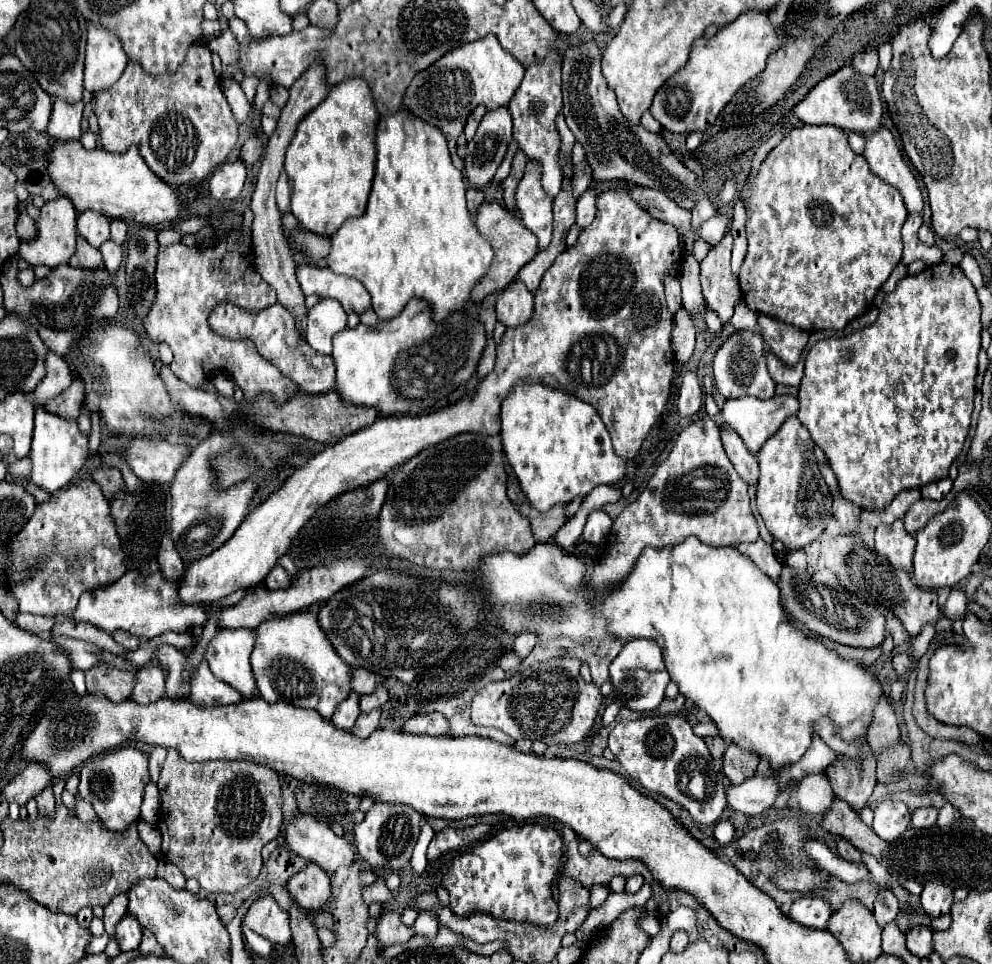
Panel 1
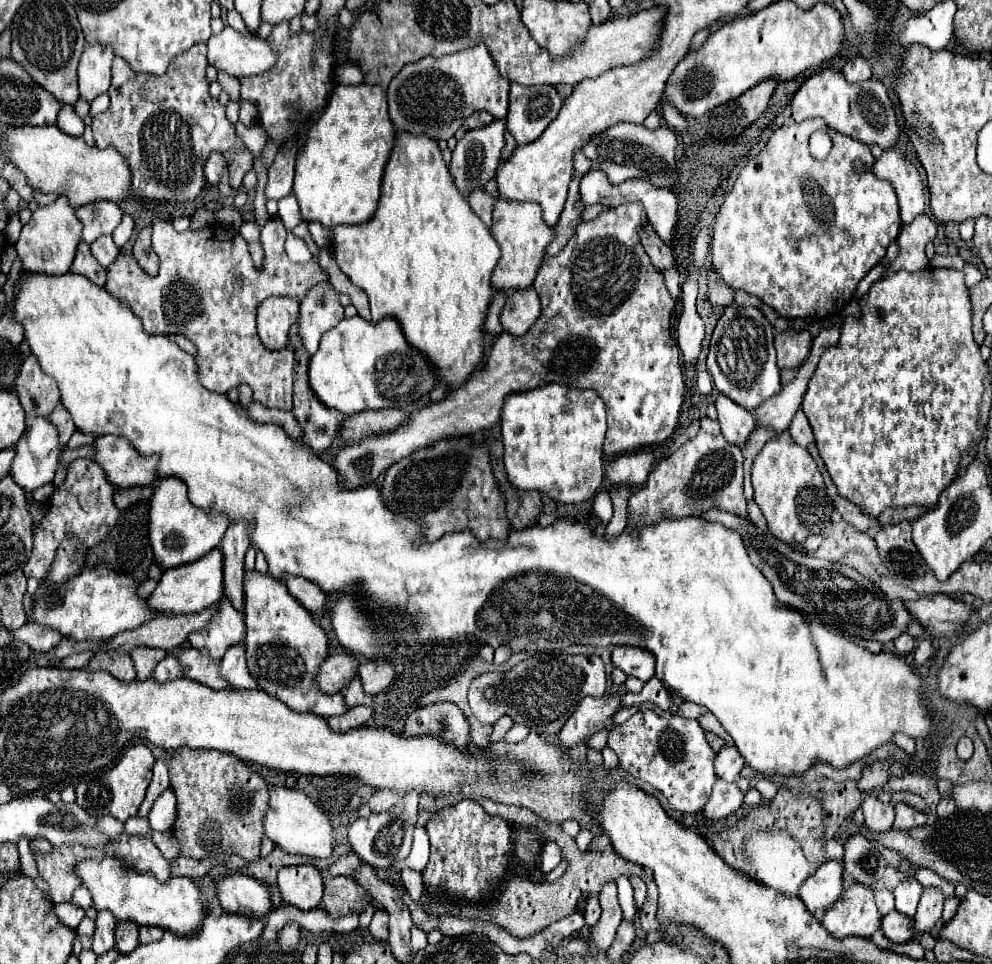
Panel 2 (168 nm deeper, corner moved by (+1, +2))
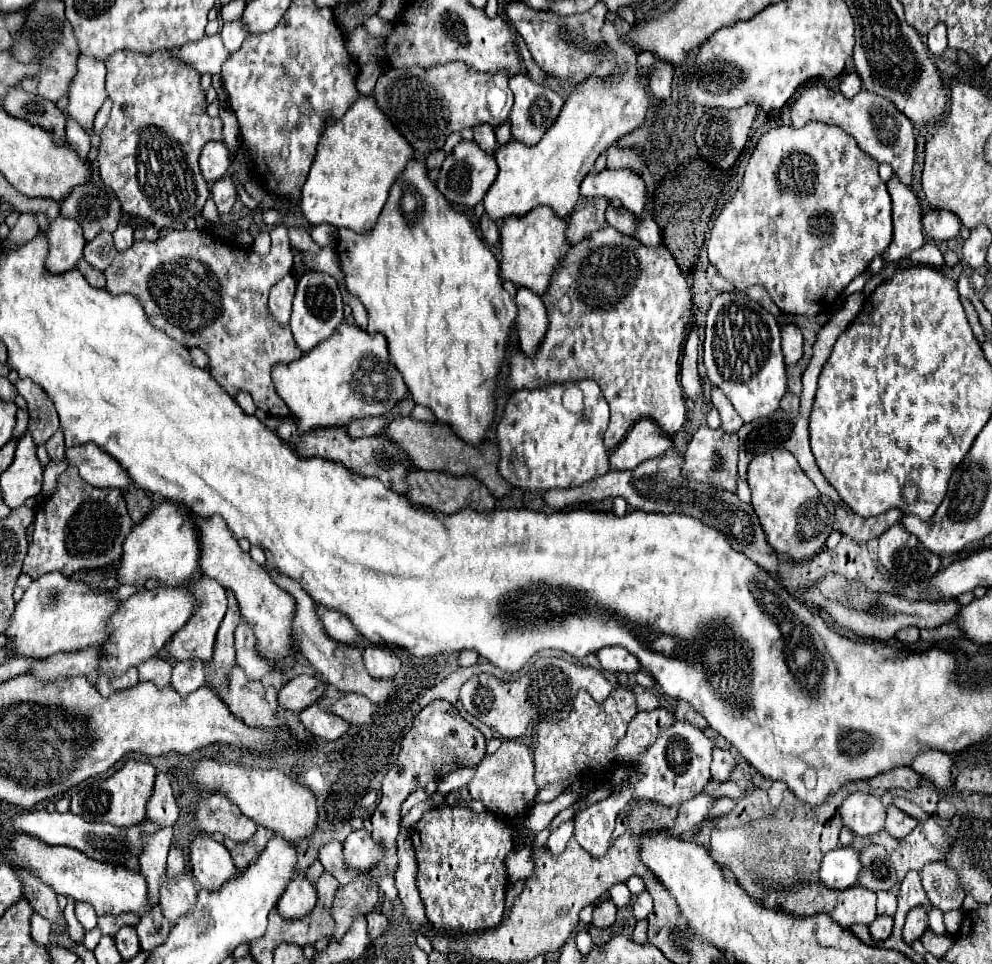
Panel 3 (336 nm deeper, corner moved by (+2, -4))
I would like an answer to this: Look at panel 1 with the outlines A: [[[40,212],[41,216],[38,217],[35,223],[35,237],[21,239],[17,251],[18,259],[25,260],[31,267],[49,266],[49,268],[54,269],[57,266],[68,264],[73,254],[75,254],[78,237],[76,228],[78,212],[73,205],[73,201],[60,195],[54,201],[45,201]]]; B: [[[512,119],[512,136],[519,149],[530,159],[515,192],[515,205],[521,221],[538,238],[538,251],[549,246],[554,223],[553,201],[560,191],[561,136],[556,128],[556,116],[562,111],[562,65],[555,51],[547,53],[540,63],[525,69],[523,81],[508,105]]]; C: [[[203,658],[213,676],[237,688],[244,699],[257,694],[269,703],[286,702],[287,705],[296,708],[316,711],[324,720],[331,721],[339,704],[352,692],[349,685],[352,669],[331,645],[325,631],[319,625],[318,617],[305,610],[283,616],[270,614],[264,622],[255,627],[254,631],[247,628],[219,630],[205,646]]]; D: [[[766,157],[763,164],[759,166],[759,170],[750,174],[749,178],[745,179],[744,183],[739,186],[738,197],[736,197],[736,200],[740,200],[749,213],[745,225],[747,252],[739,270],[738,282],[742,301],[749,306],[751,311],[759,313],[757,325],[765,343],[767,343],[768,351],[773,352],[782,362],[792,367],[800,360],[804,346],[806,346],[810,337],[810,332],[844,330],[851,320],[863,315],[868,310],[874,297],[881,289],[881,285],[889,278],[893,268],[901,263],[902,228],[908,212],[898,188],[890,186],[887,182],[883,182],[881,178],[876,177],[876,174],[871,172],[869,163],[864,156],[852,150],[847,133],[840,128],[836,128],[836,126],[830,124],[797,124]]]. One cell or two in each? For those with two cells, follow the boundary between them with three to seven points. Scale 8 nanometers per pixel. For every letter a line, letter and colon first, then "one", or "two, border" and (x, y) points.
A: one
B: two, border (530, 159), (537, 158), (541, 162), (541, 186), (553, 197)
C: two, border (254, 630), (254, 644), (249, 660), (257, 693)
D: two, border (759, 313), (791, 323), (796, 327), (805, 329), (809, 333)

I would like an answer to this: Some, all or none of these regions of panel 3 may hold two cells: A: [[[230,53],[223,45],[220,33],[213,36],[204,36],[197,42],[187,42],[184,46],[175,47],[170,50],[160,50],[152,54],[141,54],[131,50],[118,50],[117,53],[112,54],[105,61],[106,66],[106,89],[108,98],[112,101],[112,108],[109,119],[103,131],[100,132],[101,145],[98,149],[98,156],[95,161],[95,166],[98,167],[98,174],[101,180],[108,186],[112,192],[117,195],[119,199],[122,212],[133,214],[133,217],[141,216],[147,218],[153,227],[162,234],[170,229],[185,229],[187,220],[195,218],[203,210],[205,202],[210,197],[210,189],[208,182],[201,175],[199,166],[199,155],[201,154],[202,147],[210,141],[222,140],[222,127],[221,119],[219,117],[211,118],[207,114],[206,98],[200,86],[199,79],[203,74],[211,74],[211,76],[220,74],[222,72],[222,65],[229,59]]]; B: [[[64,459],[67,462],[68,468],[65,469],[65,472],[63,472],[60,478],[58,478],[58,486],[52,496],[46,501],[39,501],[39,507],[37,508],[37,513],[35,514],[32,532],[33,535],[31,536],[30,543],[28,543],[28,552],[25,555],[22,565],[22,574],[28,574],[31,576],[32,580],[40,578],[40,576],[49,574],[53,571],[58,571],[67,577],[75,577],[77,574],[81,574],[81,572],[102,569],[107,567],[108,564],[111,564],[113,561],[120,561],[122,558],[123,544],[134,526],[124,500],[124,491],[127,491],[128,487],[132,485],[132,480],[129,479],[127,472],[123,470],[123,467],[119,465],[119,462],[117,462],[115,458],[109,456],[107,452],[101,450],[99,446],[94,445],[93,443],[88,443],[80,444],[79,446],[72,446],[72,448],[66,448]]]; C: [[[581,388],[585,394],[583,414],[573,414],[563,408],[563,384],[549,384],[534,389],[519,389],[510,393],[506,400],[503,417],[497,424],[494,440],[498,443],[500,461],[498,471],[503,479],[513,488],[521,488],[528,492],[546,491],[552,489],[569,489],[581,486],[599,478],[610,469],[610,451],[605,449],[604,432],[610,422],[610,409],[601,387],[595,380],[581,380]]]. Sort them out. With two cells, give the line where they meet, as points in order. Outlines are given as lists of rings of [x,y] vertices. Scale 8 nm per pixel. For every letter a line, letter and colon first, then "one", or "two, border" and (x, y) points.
A: two, border (170, 50), (169, 52), (174, 58), (183, 61), (200, 75)
B: two, border (68, 466), (72, 465), (91, 485), (97, 487), (116, 487), (123, 491)
C: one

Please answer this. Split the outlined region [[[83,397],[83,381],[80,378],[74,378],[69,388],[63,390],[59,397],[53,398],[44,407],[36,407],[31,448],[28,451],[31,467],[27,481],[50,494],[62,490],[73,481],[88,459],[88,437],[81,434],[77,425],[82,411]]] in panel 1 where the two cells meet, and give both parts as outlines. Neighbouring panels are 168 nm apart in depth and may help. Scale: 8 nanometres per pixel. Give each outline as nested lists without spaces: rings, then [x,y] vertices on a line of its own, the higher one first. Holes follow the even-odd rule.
[[[74,378],[69,388],[63,390],[59,397],[53,398],[44,405],[44,410],[55,416],[75,422],[82,411],[84,384],[80,378]]]
[[[36,407],[34,413],[34,428],[32,431],[31,448],[28,457],[31,459],[28,482],[46,490],[50,494],[62,490],[67,486],[81,468],[86,464],[88,450],[88,437],[81,434],[77,421],[68,421],[55,414]]]

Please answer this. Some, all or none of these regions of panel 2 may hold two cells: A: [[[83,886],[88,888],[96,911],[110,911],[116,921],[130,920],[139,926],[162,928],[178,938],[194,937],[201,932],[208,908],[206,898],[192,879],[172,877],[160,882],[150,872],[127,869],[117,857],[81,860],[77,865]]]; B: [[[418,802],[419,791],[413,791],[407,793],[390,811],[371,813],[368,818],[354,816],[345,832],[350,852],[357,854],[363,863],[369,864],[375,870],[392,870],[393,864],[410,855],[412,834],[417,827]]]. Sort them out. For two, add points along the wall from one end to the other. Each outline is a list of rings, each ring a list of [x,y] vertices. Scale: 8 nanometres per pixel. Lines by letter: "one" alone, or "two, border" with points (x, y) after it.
A: one
B: one

